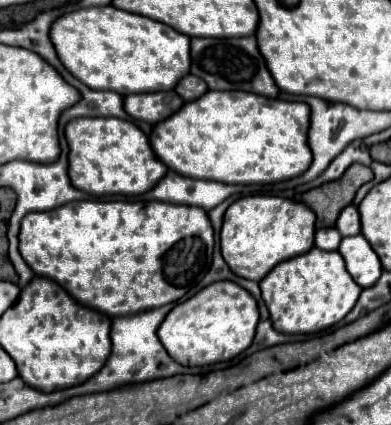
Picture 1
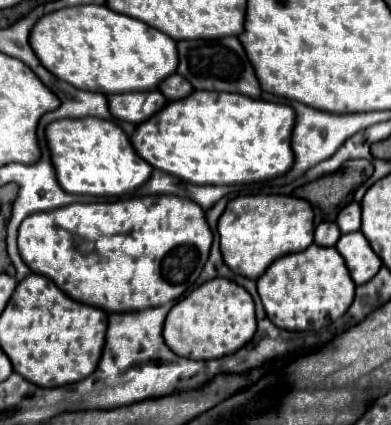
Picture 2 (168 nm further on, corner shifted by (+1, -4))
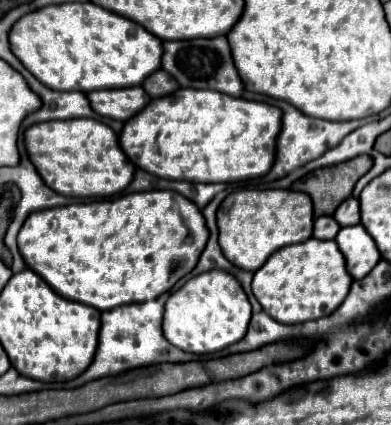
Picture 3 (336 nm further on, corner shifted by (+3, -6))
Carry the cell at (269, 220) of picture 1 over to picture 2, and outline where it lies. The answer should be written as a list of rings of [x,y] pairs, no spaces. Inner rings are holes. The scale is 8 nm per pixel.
[[[278,194],[238,196],[228,202],[220,216],[218,234],[222,256],[232,272],[258,280],[276,258],[302,252],[314,242],[314,212],[302,198]]]

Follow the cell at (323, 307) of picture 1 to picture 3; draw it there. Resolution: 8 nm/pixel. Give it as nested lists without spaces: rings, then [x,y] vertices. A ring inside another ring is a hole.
[[[308,238],[306,242],[276,250],[266,264],[256,270],[252,292],[264,312],[282,324],[300,324],[332,314],[346,298],[352,276],[346,272],[344,256],[334,240]]]

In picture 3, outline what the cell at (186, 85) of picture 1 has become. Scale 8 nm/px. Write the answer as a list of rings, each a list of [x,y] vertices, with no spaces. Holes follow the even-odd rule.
[[[156,70],[156,74],[150,74],[142,82],[142,86],[144,86],[144,90],[148,90],[150,98],[160,98],[160,96],[172,94],[172,92],[176,92],[180,88],[178,82],[164,70]]]

